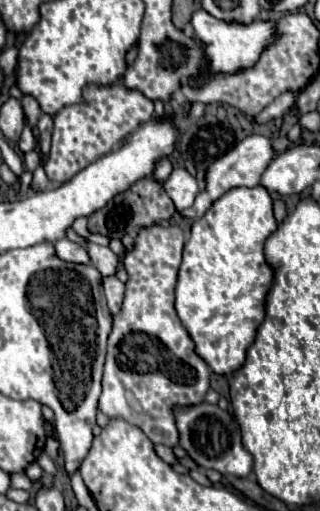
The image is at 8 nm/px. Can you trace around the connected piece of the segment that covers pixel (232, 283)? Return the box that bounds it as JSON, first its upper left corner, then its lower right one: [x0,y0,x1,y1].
[175,185,277,375]

